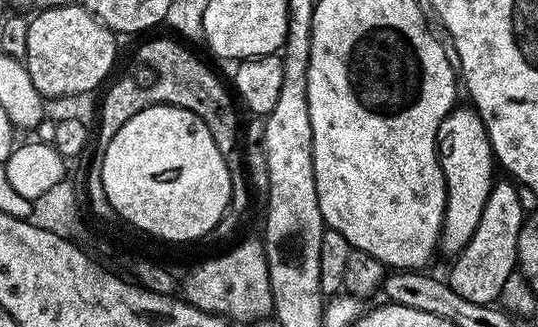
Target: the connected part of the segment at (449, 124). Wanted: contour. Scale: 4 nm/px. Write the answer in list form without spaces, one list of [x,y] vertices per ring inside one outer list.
[[[457,104],[442,120],[436,137],[436,148],[440,155],[440,167],[446,184],[446,208],[444,226],[440,229],[439,249],[455,256],[470,244],[478,220],[482,220],[482,208],[486,208],[486,196],[498,178],[498,163],[492,154],[492,145],[486,136],[486,128],[471,105]]]

